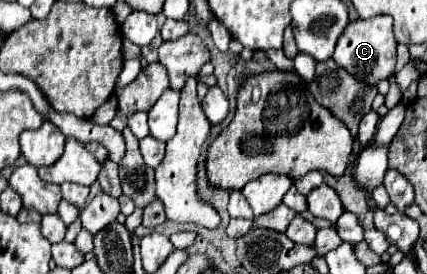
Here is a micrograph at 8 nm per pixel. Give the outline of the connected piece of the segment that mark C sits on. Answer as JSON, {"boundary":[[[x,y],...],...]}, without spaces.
{"boundary":[[[376,16],[370,20],[356,20],[350,22],[344,30],[344,34],[338,38],[334,56],[336,64],[344,68],[348,74],[352,74],[356,80],[376,86],[382,78],[392,76],[394,72],[394,60],[396,60],[396,40],[392,34],[392,18],[388,16]]]}

